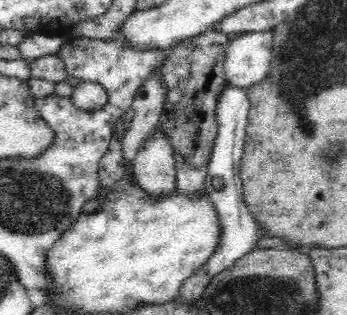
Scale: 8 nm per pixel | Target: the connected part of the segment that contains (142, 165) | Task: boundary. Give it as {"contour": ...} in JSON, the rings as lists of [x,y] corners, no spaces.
{"contour":[[[156,129],[132,162],[132,177],[146,194],[161,198],[177,189],[174,150],[168,136]]]}

